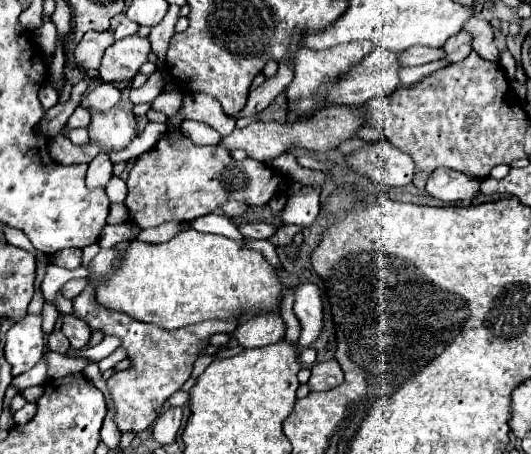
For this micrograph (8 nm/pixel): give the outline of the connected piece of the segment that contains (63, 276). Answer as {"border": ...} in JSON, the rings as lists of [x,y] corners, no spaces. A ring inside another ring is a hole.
{"border":[[[35,250],[35,258],[37,258],[41,264],[45,264],[45,278],[43,278],[43,282],[41,282],[41,288],[43,288],[43,292],[45,292],[45,298],[47,298],[51,304],[55,304],[55,294],[57,294],[57,290],[59,290],[65,282],[69,282],[69,280],[75,278],[75,276],[87,276],[87,274],[89,274],[85,266],[79,266],[79,268],[73,270],[73,272],[71,272],[71,270],[65,270],[65,268],[59,268],[59,266],[53,266],[53,264],[49,264],[47,256],[41,254],[39,250]]]}

